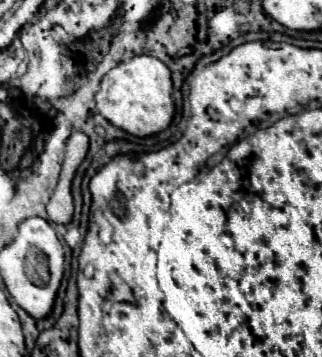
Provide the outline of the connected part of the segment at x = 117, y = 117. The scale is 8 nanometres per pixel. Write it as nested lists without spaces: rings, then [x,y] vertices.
[[[136,56],[130,62],[118,64],[102,78],[100,92],[96,94],[96,106],[110,124],[132,136],[148,138],[158,134],[172,124],[176,114],[172,100],[172,74],[158,58]]]

